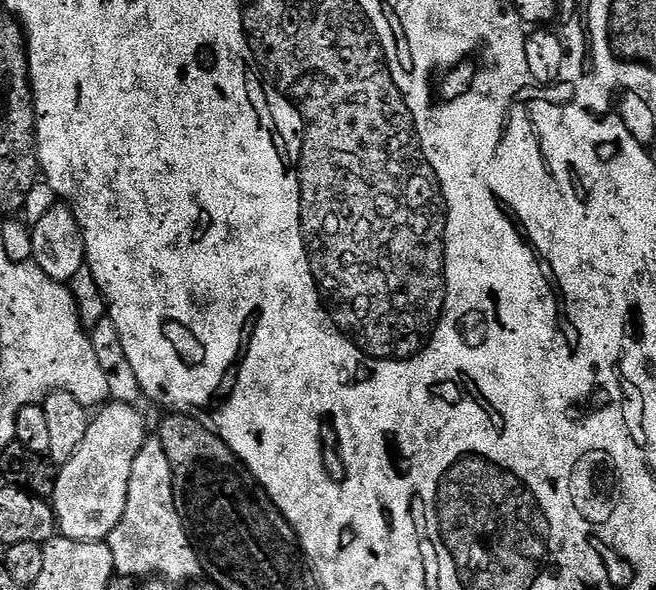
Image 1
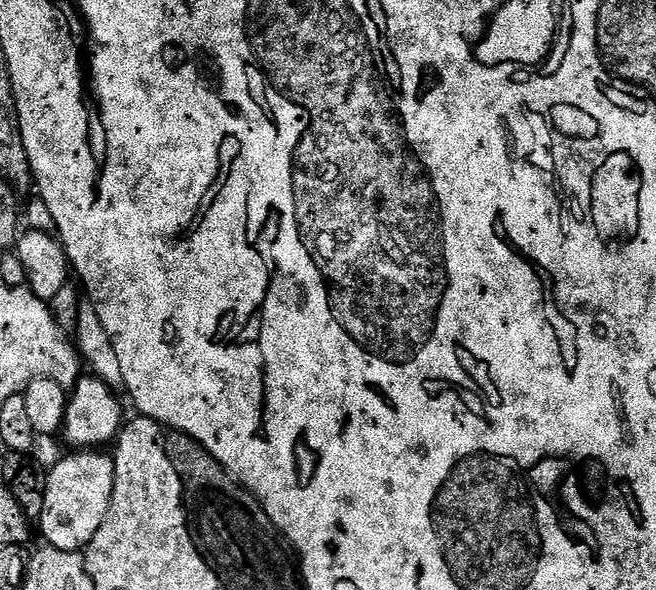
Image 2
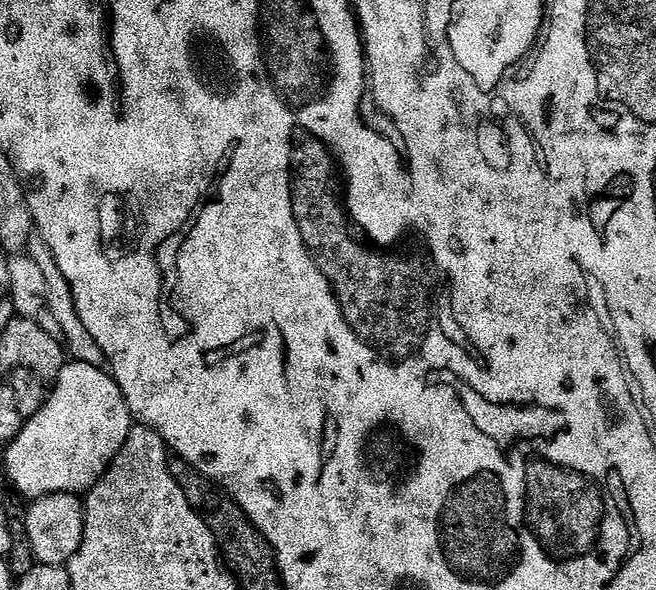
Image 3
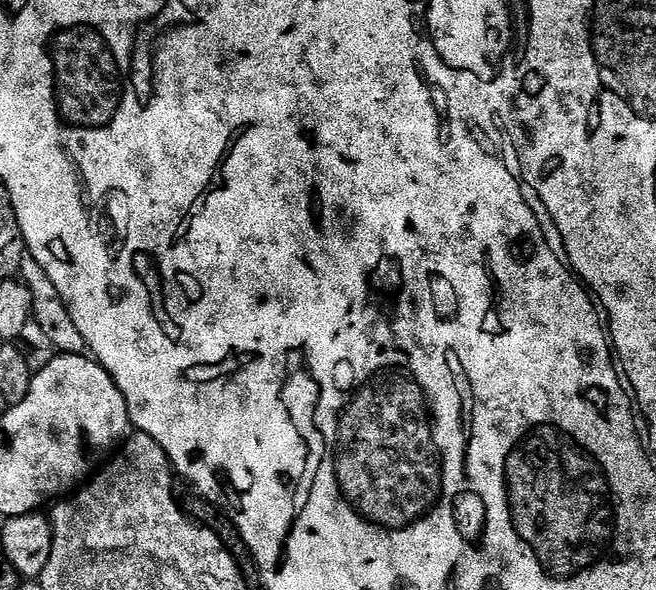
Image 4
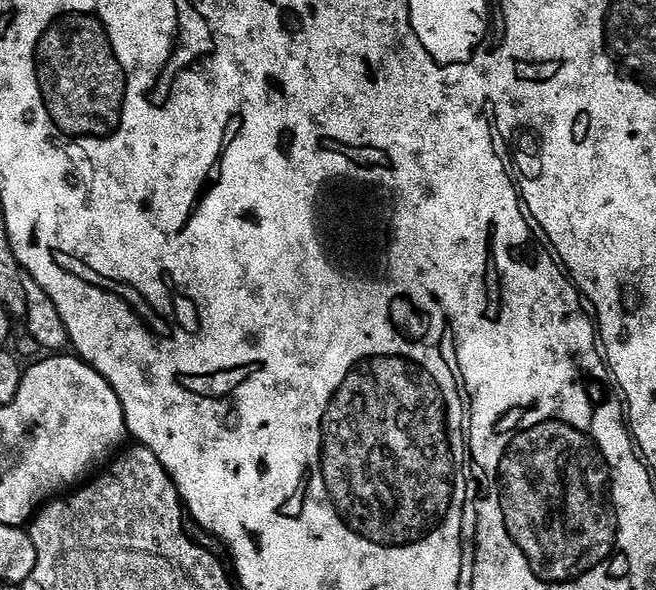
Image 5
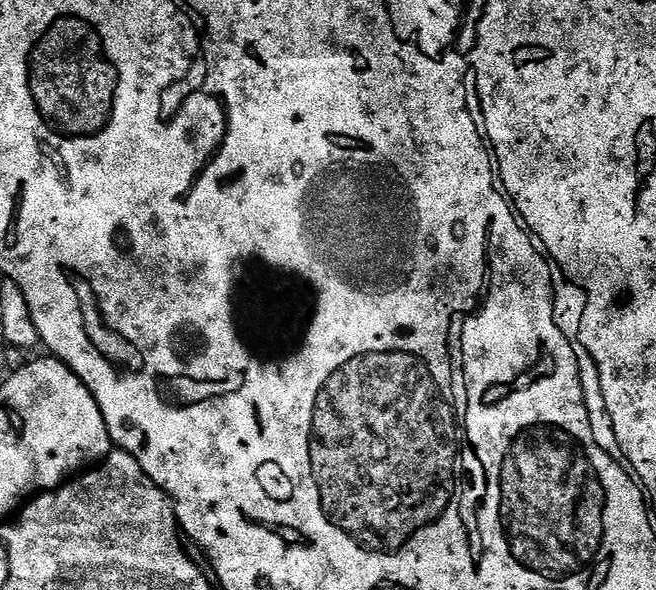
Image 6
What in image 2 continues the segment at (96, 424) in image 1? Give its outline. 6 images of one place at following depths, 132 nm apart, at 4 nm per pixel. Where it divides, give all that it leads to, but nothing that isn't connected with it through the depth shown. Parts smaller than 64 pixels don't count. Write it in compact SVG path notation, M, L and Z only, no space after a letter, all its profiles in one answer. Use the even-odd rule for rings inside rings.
M76 450L60 460L44 481L44 508L38 517L38 528L44 531L43 543L50 548L80 552L98 534L98 526L108 513L114 490L116 461L104 450Z

